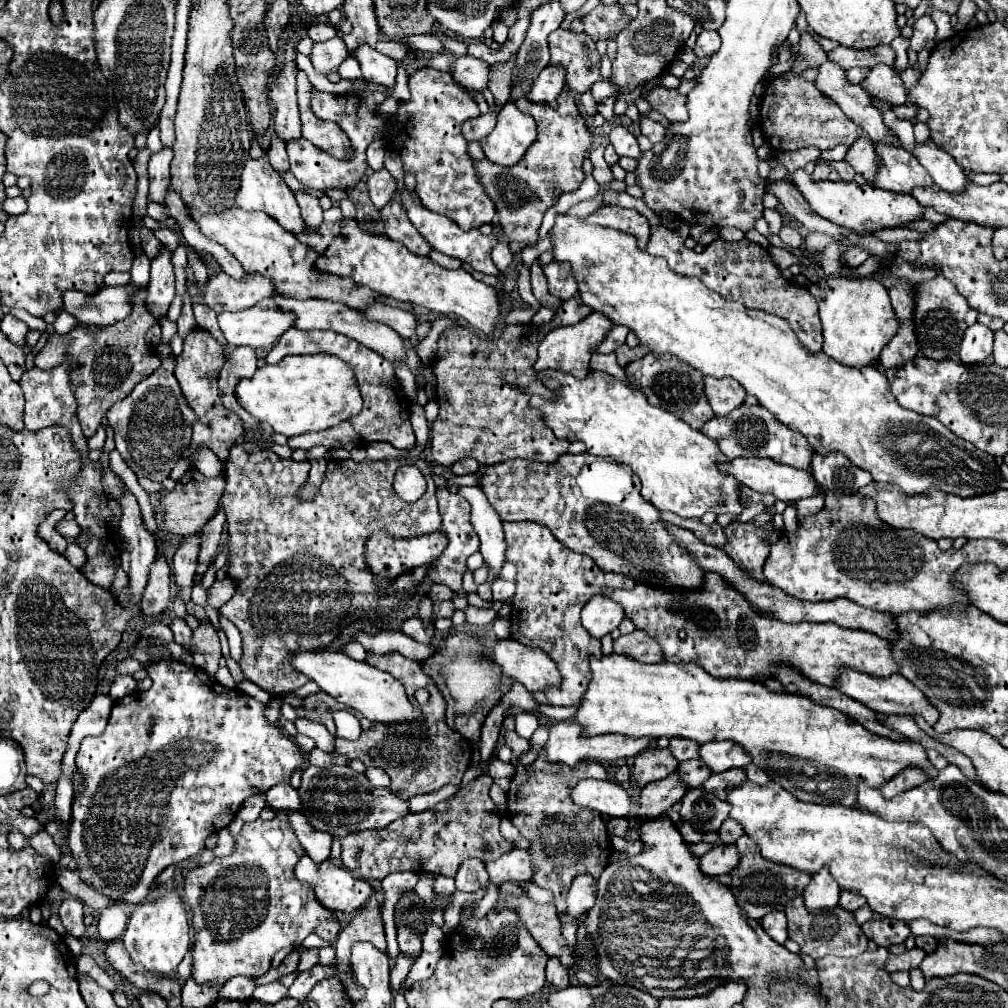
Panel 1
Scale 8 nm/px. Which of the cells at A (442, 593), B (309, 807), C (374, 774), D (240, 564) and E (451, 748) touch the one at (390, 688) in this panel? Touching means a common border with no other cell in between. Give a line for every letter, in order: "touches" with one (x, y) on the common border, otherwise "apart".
A: apart
B: apart
C: apart
D: touches (301, 651)
E: touches (392, 721)

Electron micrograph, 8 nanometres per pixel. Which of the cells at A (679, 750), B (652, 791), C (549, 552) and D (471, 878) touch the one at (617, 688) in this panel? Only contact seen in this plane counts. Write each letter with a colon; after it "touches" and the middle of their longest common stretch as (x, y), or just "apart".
A: touches (686, 738)
B: apart
C: touches (589, 672)
D: apart

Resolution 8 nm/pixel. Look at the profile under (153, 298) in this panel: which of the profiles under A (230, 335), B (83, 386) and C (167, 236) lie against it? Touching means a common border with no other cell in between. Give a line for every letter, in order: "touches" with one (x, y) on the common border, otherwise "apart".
A: apart
B: touches (148, 306)
C: touches (167, 248)

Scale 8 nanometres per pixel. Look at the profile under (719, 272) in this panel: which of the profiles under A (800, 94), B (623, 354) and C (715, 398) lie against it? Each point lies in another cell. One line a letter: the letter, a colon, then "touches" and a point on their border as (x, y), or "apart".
A: apart
B: apart
C: apart

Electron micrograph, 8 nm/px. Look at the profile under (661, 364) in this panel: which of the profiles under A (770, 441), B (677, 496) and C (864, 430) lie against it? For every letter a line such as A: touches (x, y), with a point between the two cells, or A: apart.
A: touches (706, 422)
B: touches (667, 411)
C: touches (679, 359)

